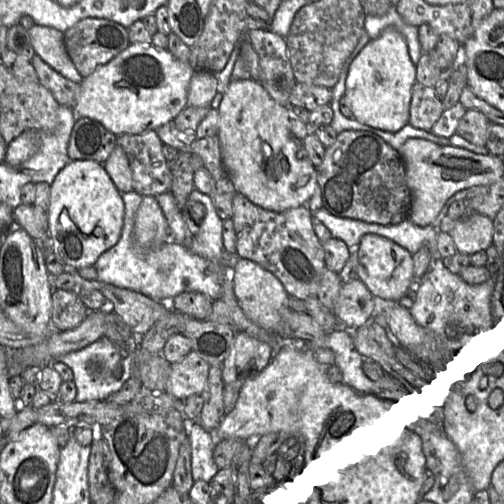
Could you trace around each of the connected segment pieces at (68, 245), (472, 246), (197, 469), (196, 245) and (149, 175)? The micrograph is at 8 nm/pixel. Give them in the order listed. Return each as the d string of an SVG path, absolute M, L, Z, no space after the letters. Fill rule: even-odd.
M70 160L51 184L46 213L56 257L66 267L80 269L95 265L102 253L117 244L123 229L125 206L122 193L103 164L94 160Z
M472 213L458 221L450 234L459 253L473 255L492 246L493 230L492 219Z
M189 424L187 435L192 446L192 474L196 481L210 483L219 472L214 459L216 439L214 431L206 431L200 424Z
M195 189L191 192L189 201L201 202L206 208L204 219L198 233L193 237L190 249L212 262L220 263L224 253L224 220L217 214L211 195Z
M156 131L125 134L117 138L129 160L133 176L133 191L157 196L170 192L172 175L164 154L164 143Z

